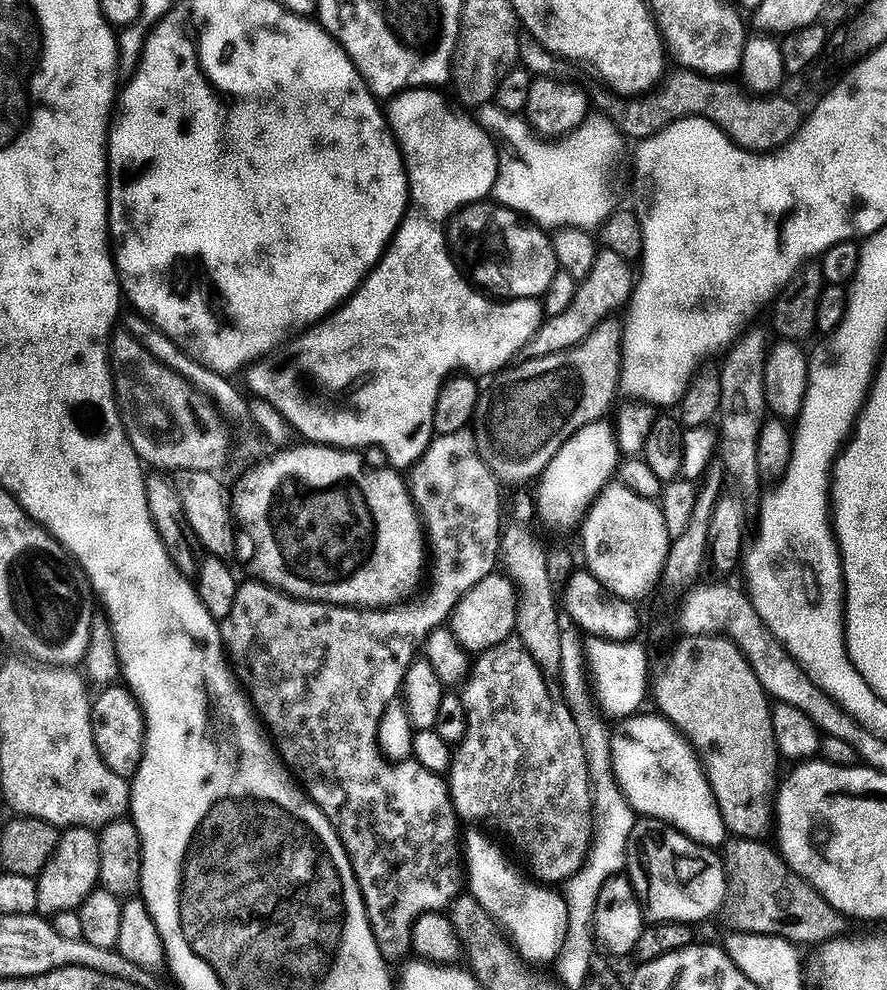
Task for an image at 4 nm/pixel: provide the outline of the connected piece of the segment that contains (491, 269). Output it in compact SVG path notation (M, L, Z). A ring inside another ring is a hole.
M496 202L473 204L459 213L450 228L450 244L457 253L464 252L463 267L471 283L504 302L540 300L548 293L560 271L552 236L522 218L513 208L505 208Z

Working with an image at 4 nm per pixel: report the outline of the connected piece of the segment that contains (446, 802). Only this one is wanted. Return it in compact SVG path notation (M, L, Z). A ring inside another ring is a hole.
M430 445L429 448L424 452L424 457L416 461L410 469L410 475L407 477L406 483L408 486L408 491L412 495L412 502L416 507L416 511L420 515L420 524L426 529L426 544L430 549L431 555L432 552L436 555L436 568L440 572L436 572L432 576L432 589L428 592L428 597L425 600L416 600L413 604L408 604L409 602L400 602L395 606L387 606L385 608L358 608L355 606L345 606L342 604L318 604L314 600L297 600L294 596L287 596L285 592L280 591L279 588L271 588L269 584L263 582L255 582L256 584L247 584L247 582L241 583L240 589L238 590L238 598L234 598L234 610L230 610L230 618L226 618L220 624L220 634L224 637L224 651L230 661L230 667L243 691L246 693L249 700L252 701L253 708L256 709L256 715L262 721L263 727L266 729L267 735L270 737L273 744L276 745L276 751L280 753L281 761L285 768L292 773L293 777L302 785L303 791L308 793L308 799L312 801L313 804L317 804L322 810L322 814L326 814L326 818L334 826L334 830L338 834L338 838L342 842L342 846L346 850L346 854L350 858L352 863L352 869L356 875L356 881L360 887L360 893L364 896L364 905L366 906L366 914L368 915L368 921L372 927L372 933L374 938L378 942L378 950L383 954L384 959L389 962L395 962L395 960L403 961L404 955L409 955L412 952L412 927L416 924L416 919L419 916L425 916L428 912L439 912L443 913L446 909L449 909L452 905L452 901L456 899L457 896L461 895L462 892L462 868L459 863L458 865L452 861L452 847L457 847L458 844L458 832L456 836L456 824L458 825L458 817L456 815L456 807L452 804L452 796L448 792L448 786L443 775L436 775L430 770L426 770L421 764L415 762L405 762L405 763L389 763L388 760L381 755L380 747L377 745L377 740L379 738L379 723L382 722L383 712L388 706L392 704L393 701L401 695L404 679L408 673L408 667L412 665L412 661L417 659L418 652L416 652L416 647L423 645L428 639L429 632L434 628L439 628L445 622L451 621L452 612L458 606L458 602L462 602L462 598L470 590L474 590L474 586L478 586L478 582L482 582L487 578L487 576L493 575L497 571L498 561L501 559L500 555L500 542L502 539L502 523L500 524L500 512L502 512L502 502L488 502L488 514L472 514L474 520L466 520L466 522L436 522L436 448L433 445Z

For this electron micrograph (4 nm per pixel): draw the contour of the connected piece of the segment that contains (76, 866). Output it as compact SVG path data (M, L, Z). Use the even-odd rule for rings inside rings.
M69 828L63 833L47 866L36 880L38 912L53 918L60 912L75 912L100 883L100 838L90 828Z

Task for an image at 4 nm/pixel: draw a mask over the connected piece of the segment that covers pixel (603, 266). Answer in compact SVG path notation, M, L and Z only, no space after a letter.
M607 250L597 251L594 270L585 280L579 281L576 297L570 310L562 316L555 316L541 324L536 336L525 346L522 353L525 361L548 360L554 354L570 350L574 346L584 344L592 332L600 324L605 323L620 307L627 305L638 283L637 273L632 273L633 265L626 258L618 258L618 254Z

